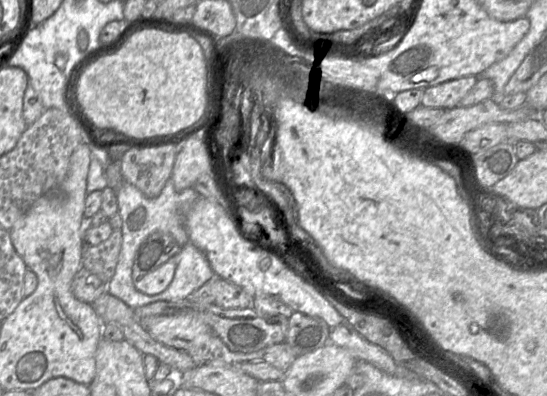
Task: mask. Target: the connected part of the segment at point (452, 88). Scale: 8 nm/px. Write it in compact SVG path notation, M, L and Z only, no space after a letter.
M464 76L426 88L421 106L452 109L477 82L476 76Z

